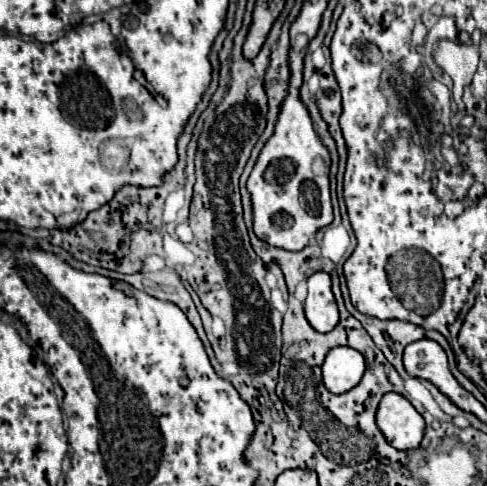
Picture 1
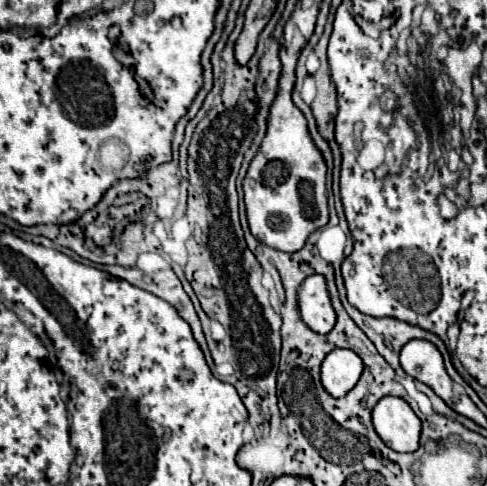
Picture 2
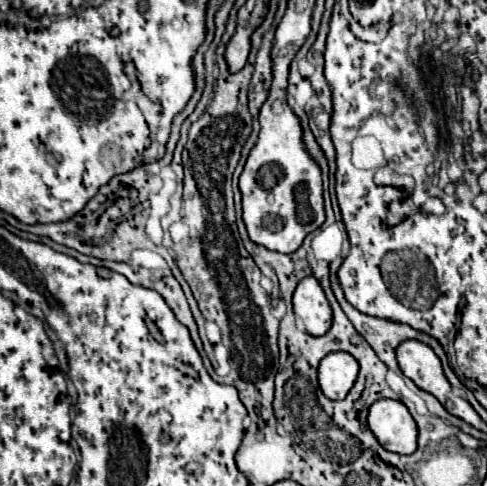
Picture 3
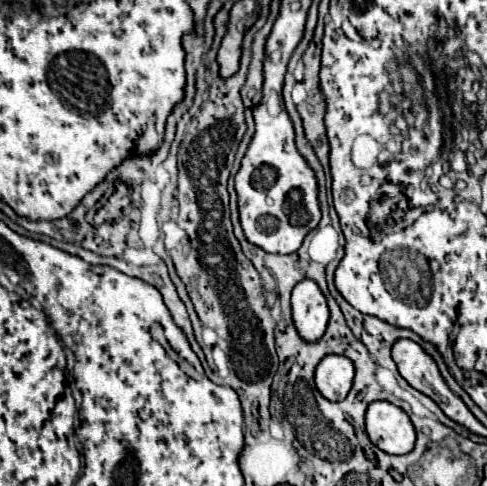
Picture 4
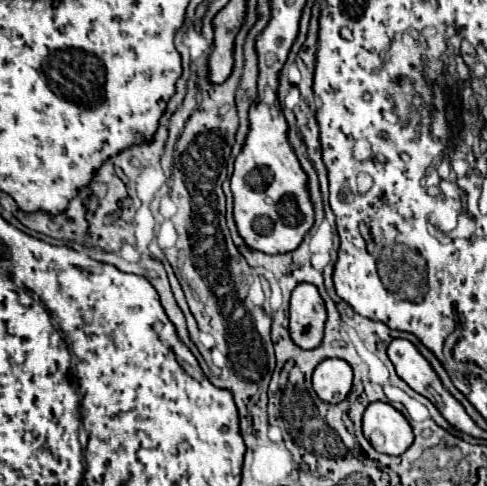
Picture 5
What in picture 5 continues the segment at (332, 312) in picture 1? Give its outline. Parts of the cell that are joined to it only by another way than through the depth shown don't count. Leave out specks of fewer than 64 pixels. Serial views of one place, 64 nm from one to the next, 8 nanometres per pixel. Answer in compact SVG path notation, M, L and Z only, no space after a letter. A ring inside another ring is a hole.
M298 284L290 298L290 338L302 350L320 346L326 322L324 300L312 284Z

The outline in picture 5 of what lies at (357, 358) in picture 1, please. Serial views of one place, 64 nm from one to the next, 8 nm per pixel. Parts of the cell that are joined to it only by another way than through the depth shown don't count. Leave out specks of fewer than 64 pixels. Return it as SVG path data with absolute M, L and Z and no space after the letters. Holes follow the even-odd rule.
M342 358L322 360L312 376L312 388L328 404L342 402L352 388L352 368Z

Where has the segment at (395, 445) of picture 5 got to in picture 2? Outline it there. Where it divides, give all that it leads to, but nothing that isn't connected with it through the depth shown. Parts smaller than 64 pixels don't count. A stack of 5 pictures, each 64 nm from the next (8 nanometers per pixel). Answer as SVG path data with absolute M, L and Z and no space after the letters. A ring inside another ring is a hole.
M384 396L372 410L372 424L382 442L394 452L418 450L422 422L402 398Z

